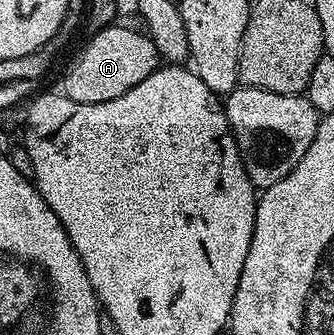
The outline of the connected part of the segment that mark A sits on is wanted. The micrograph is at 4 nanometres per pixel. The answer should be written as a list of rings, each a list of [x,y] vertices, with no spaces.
[[[113,23],[108,28],[97,29],[91,34],[88,46],[81,51],[80,58],[64,77],[64,96],[87,105],[106,103],[110,99],[118,99],[118,95],[126,95],[130,87],[138,87],[146,75],[158,68],[158,54],[147,32],[139,28],[127,29],[120,24]]]

